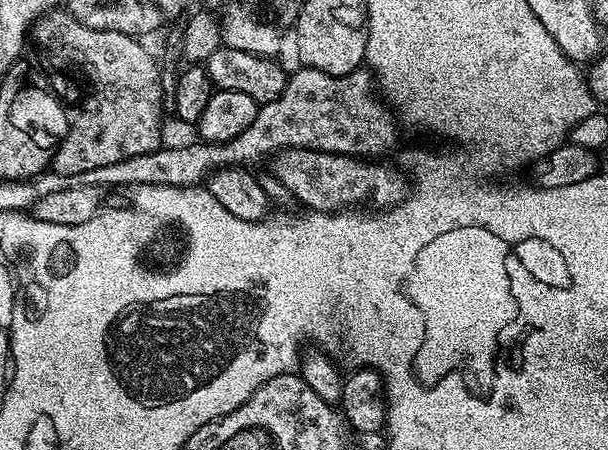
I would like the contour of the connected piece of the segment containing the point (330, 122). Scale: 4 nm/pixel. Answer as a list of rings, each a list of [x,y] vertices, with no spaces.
[[[301,67],[286,78],[285,88],[275,99],[258,106],[255,121],[243,133],[230,143],[218,146],[216,151],[225,165],[257,163],[264,155],[272,156],[286,147],[308,147],[310,151],[325,151],[328,155],[385,157],[381,155],[397,143],[396,122],[394,112],[379,98],[375,80],[368,70],[328,75]]]

